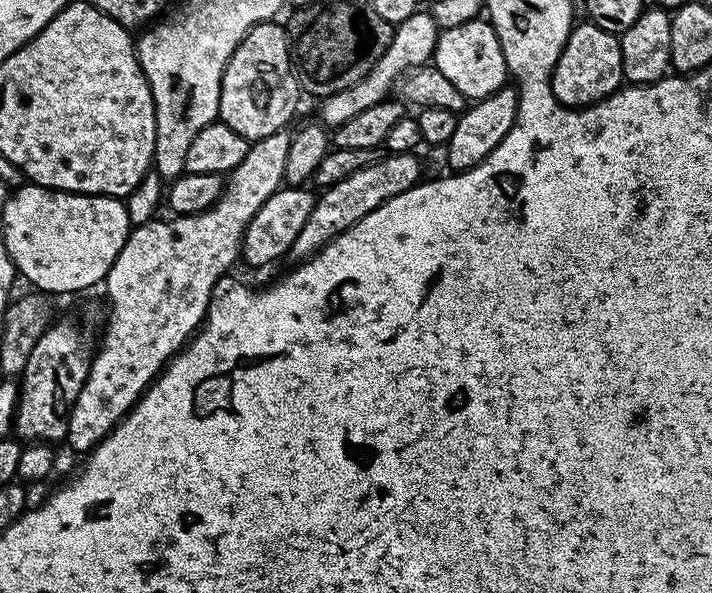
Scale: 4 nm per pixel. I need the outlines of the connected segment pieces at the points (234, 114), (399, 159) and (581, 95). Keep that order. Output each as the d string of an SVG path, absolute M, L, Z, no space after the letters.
M265 22L256 24L242 38L242 42L234 50L230 62L224 71L220 87L219 119L230 130L242 134L250 142L266 138L270 134L287 129L288 119L296 112L296 99L302 96L301 89L292 66L292 55L288 52L288 33L283 23Z
M393 152L385 155L385 160L373 159L372 163L362 166L355 174L350 174L350 178L342 178L342 182L334 182L334 186L323 189L316 196L314 210L310 210L310 218L306 218L306 226L302 226L302 231L298 233L298 238L294 238L291 259L296 262L303 262L309 256L314 256L322 251L326 245L338 238L350 226L354 226L366 214L378 210L390 198L410 190L413 186L421 183L419 155L410 152Z
M591 22L577 23L552 71L552 93L556 101L568 108L583 108L612 96L624 83L619 35Z

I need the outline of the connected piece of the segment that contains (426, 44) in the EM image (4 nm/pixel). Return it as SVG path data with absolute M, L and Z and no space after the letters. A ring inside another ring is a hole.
M418 10L414 14L410 14L410 18L406 18L406 22L393 27L392 41L386 54L382 54L382 58L378 58L378 62L374 62L372 69L358 83L346 90L338 90L338 94L330 94L319 101L319 123L335 130L338 126L350 122L350 118L362 114L362 110L370 110L370 106L389 99L393 95L394 89L409 72L415 72L417 68L425 67L435 57L437 39L438 27L431 11Z

